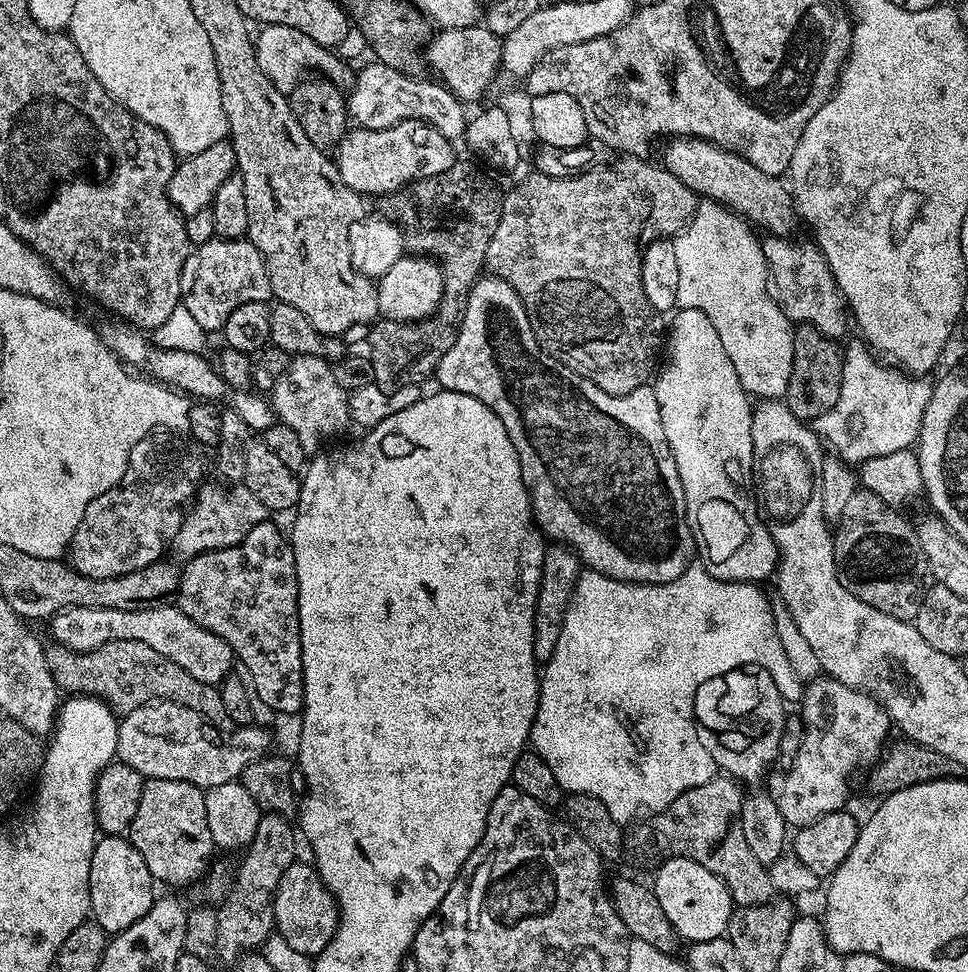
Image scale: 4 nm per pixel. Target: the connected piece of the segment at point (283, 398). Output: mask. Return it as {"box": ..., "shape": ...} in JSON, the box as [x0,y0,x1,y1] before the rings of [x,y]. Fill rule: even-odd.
{"box":[270,355,349,454],"shape":[[[297,355],[289,363],[282,379],[272,388],[270,407],[275,412],[277,421],[290,426],[290,430],[294,430],[294,434],[298,434],[298,442],[302,442],[304,451],[312,454],[323,445],[320,443],[323,442],[324,436],[338,435],[343,430],[344,423],[346,425],[349,423],[348,398],[349,393],[342,386],[338,386],[338,382],[335,381],[333,365],[329,361],[323,360],[320,356]]]}

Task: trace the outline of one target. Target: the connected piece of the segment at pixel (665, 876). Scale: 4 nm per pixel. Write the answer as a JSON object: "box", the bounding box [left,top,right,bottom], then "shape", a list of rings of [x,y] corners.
{"box":[650,856,734,944],"shape":[[[679,856],[664,861],[655,872],[656,881],[651,881],[650,887],[658,898],[658,906],[662,906],[666,918],[670,918],[670,926],[674,926],[681,941],[697,944],[727,933],[728,920],[734,911],[732,896],[728,887],[717,876],[710,874],[706,866],[698,866],[698,862]]]}

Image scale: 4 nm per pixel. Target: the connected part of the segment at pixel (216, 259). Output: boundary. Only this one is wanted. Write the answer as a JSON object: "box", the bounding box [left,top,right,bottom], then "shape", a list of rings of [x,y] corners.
{"box":[180,238,272,334],"shape":[[[214,238],[205,244],[197,244],[182,266],[180,302],[186,306],[186,310],[190,310],[190,315],[198,321],[198,326],[202,326],[205,334],[219,333],[224,327],[226,318],[230,318],[230,314],[234,314],[238,306],[246,306],[246,302],[265,302],[271,296],[272,287],[262,254],[247,238],[239,240]]]}

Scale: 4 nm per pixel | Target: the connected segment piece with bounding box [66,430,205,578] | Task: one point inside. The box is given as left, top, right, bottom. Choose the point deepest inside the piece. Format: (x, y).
(126, 529)

